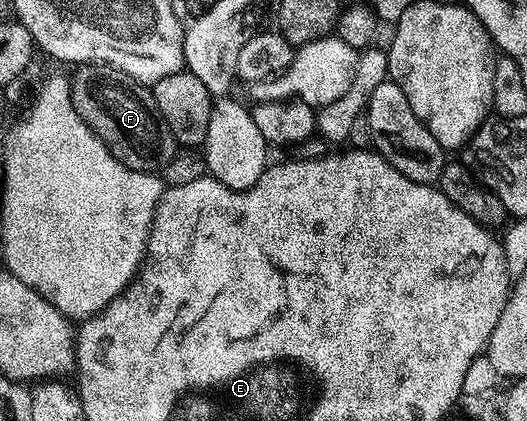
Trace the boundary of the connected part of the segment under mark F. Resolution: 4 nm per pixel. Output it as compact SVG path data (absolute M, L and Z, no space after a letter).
M116 72L80 74L74 78L76 111L87 126L106 144L108 151L126 168L159 175L178 153L178 143L170 128L160 121L151 89Z

